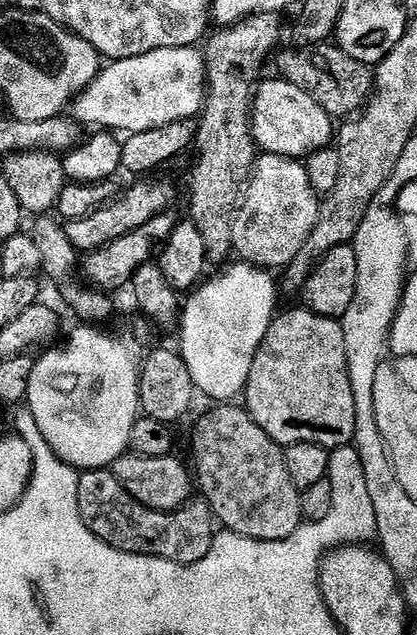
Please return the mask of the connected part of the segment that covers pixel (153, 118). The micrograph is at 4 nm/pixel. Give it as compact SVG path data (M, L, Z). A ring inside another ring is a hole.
M195 46L158 48L140 56L112 60L100 67L95 80L71 101L69 115L85 126L96 124L95 128L99 130L132 134L198 117L206 99L207 61L204 53Z

